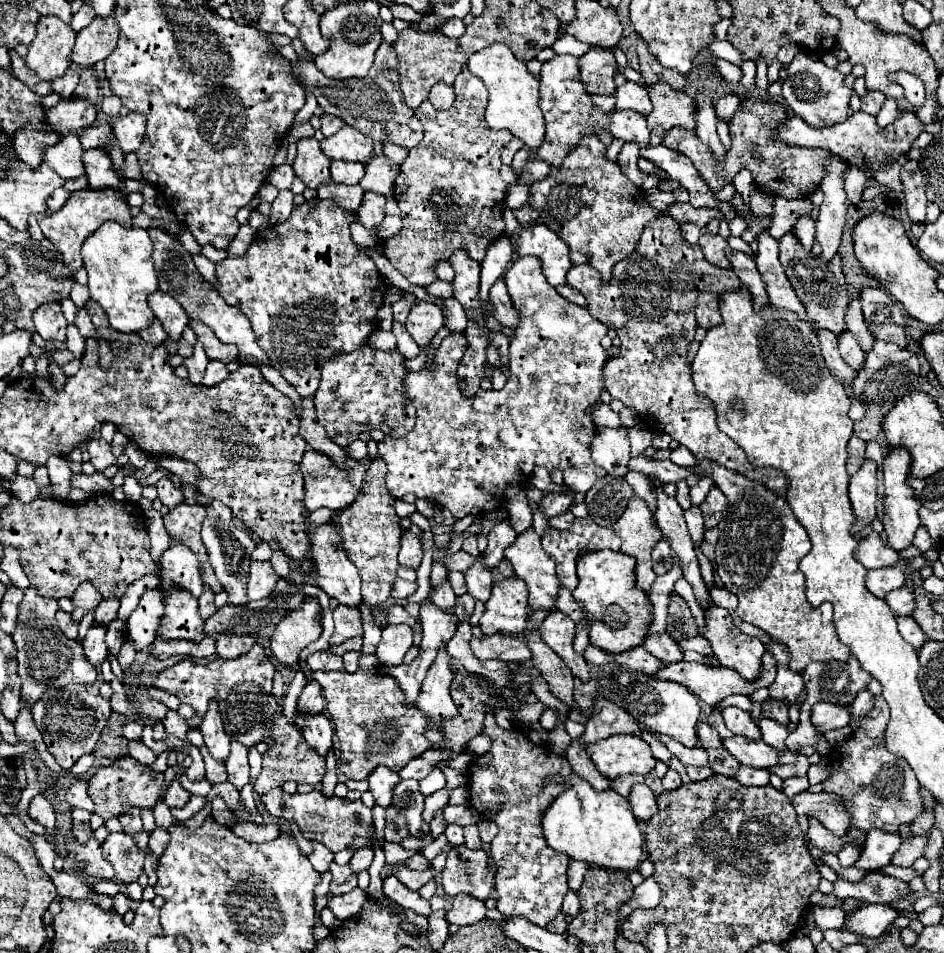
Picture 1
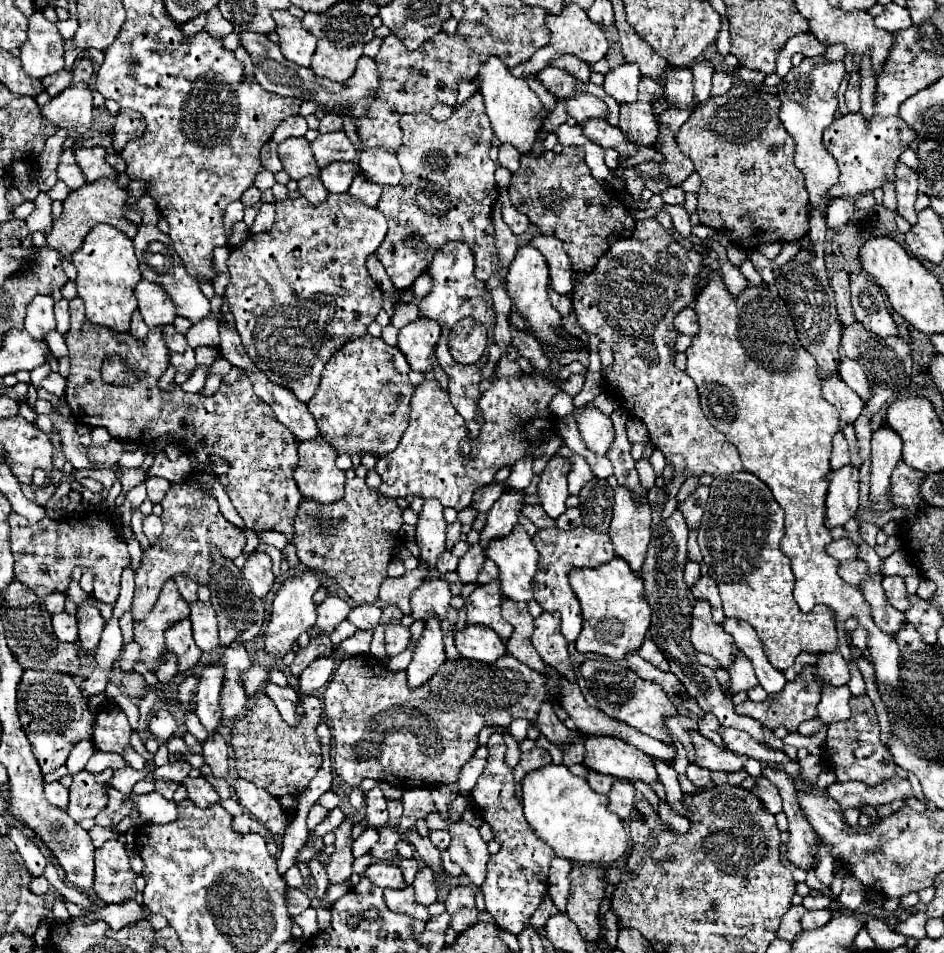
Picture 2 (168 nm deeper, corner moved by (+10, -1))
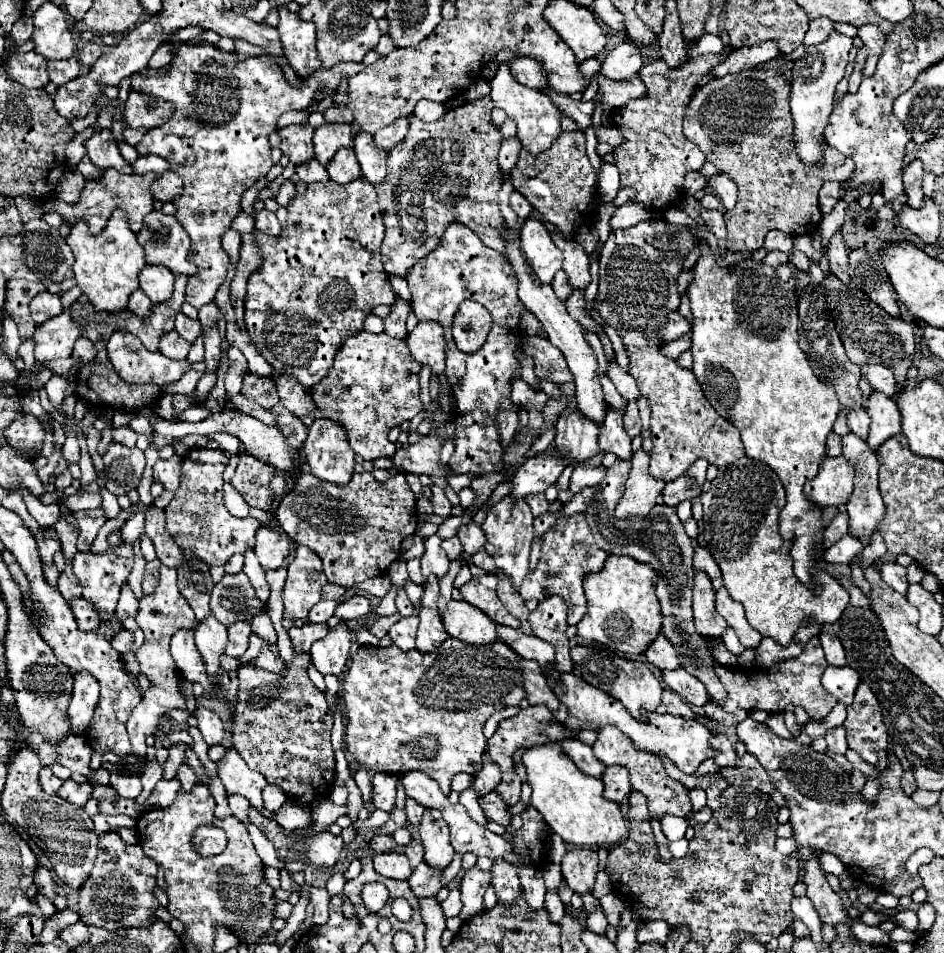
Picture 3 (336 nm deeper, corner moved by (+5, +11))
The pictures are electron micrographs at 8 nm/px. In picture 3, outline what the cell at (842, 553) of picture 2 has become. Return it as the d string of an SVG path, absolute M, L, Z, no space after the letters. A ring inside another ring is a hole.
M840 512L832 520L832 524L824 530L824 546L830 548L832 544L836 544L846 534L848 534L848 516L846 516L846 512Z

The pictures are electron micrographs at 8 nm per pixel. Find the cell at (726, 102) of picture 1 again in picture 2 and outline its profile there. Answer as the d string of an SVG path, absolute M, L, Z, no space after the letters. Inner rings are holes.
M723 70L715 72L715 74L713 74L711 96L721 96L721 94L725 94L725 92L731 88L731 84L733 84L733 76L731 76L729 72L723 72Z

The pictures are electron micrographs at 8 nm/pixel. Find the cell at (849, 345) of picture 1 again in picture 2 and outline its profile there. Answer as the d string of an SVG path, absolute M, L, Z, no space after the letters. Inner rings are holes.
M843 358L841 364L839 364L839 376L841 380L855 392L859 394L863 400L869 400L873 396L873 390L871 390L871 384L861 368L861 364L857 364L855 360L849 360L849 358Z

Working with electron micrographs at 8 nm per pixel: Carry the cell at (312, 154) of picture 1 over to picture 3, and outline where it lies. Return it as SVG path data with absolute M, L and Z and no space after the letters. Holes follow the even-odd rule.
M310 124L286 126L280 130L280 136L282 136L280 150L290 158L292 164L298 166L314 158L314 146L312 146L314 128Z

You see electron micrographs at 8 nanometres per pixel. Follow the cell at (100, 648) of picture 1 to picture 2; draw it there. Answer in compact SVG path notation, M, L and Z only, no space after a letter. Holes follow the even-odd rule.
M87 602L79 604L77 622L79 622L79 644L85 650L95 650L101 640L101 632L105 628L105 620L103 620L99 608L93 604L87 604Z

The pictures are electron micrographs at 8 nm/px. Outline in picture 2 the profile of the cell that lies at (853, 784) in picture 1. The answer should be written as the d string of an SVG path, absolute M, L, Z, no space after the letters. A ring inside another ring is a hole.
M867 694L853 696L849 700L851 706L851 718L845 722L837 722L829 726L827 732L827 746L823 760L827 766L835 766L835 774L839 782L845 780L859 780L863 784L881 784L897 774L897 764L893 762L891 752L881 744L879 740L879 722L877 722L877 712L873 708L873 702Z

